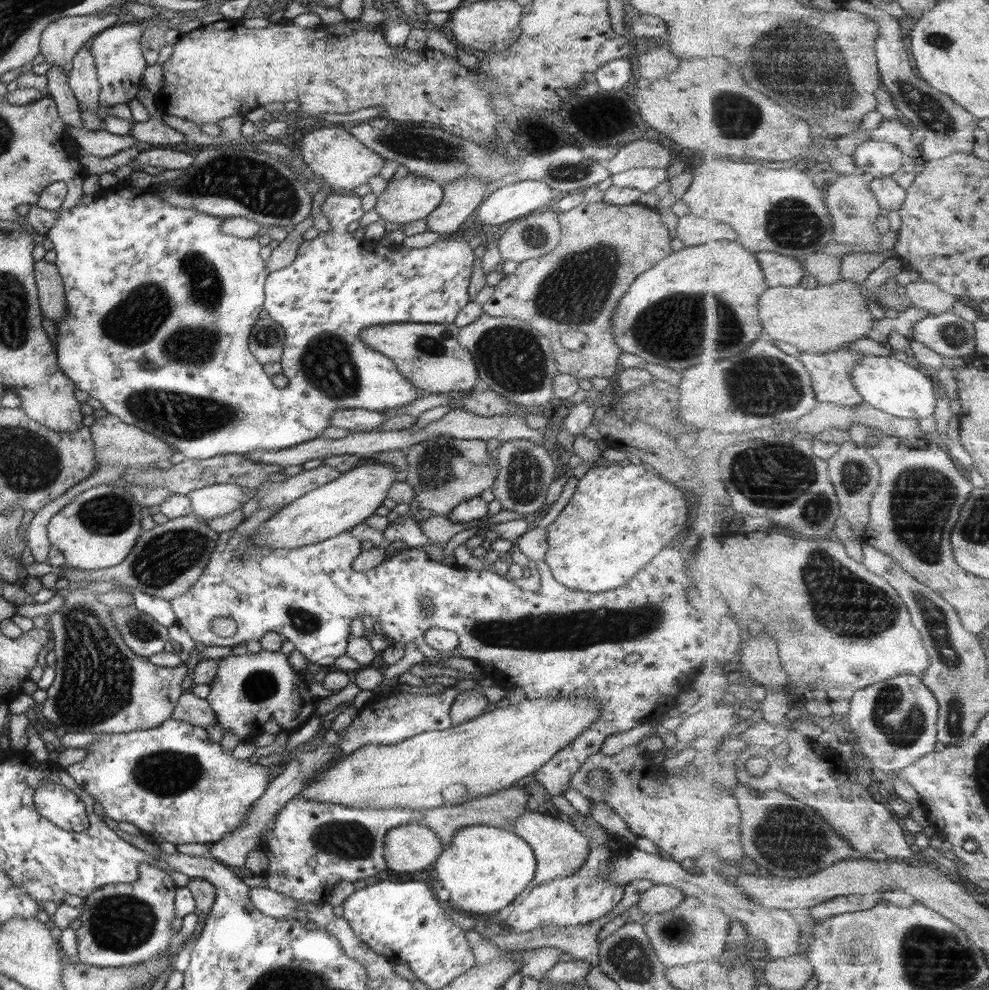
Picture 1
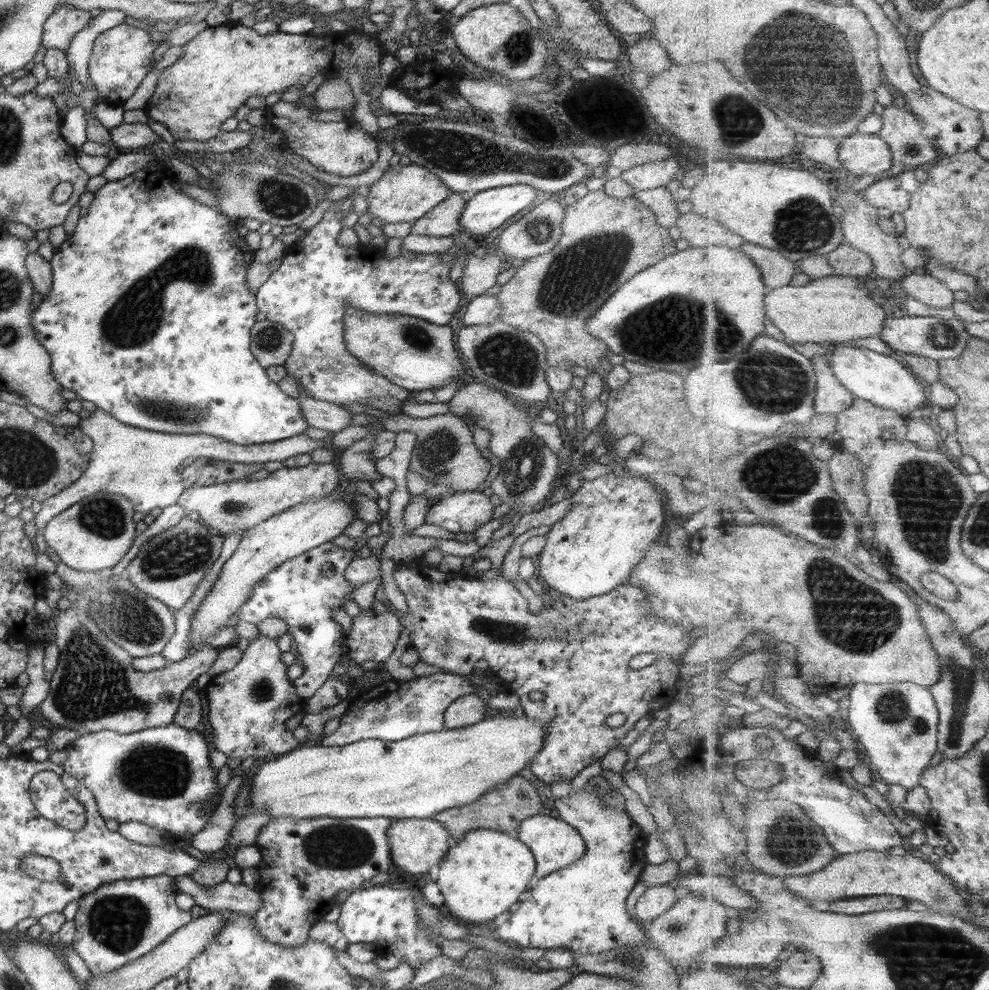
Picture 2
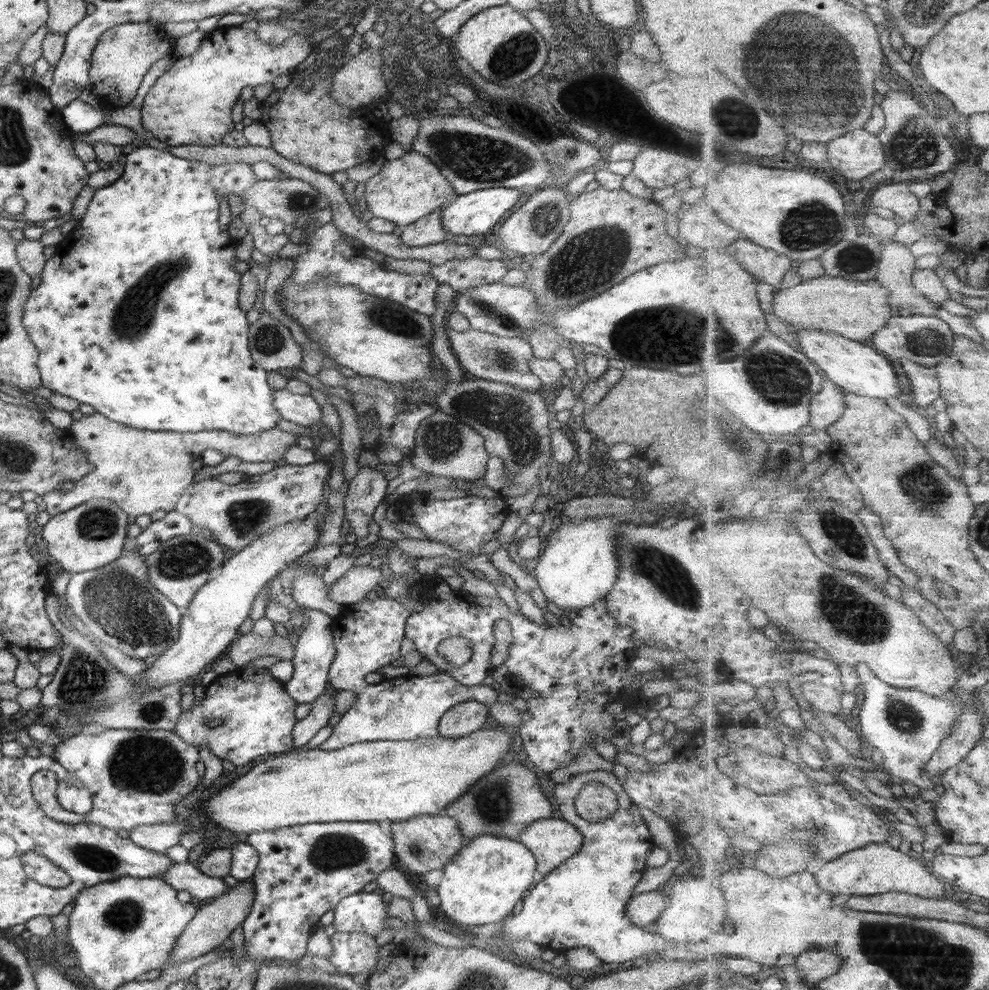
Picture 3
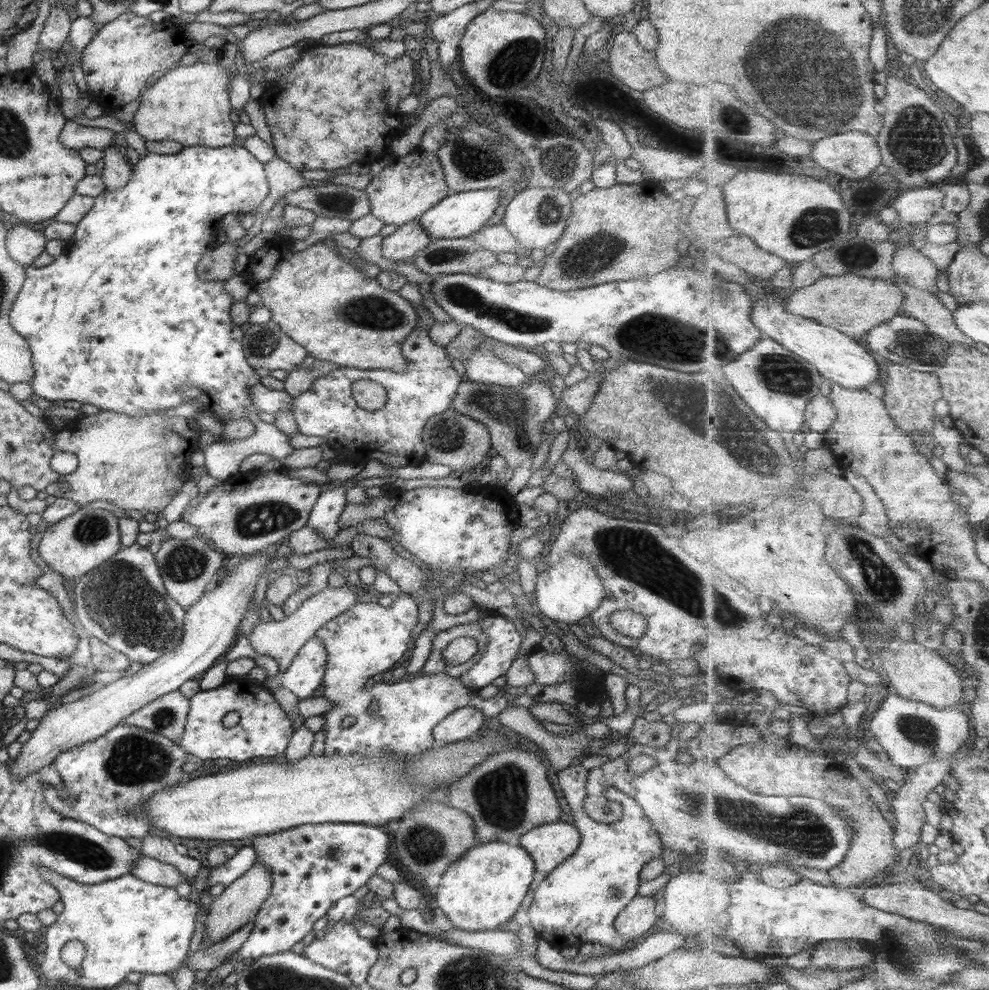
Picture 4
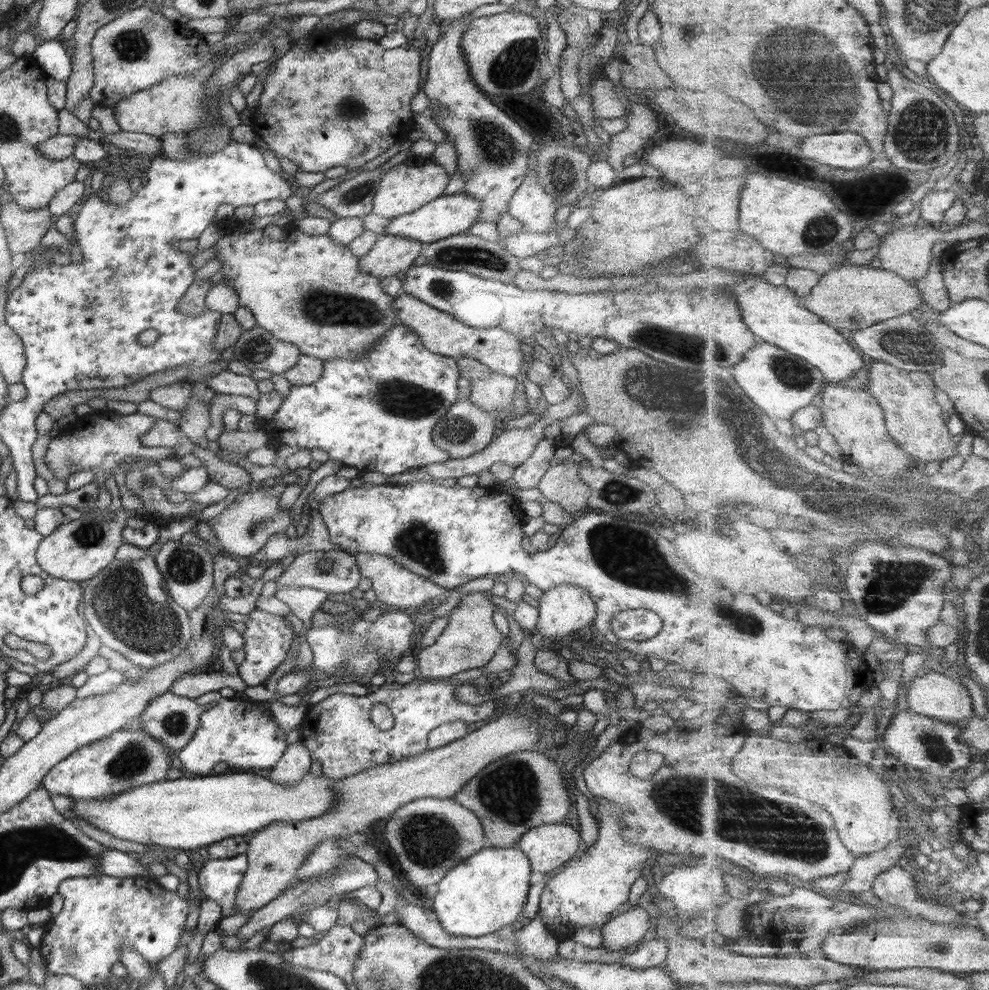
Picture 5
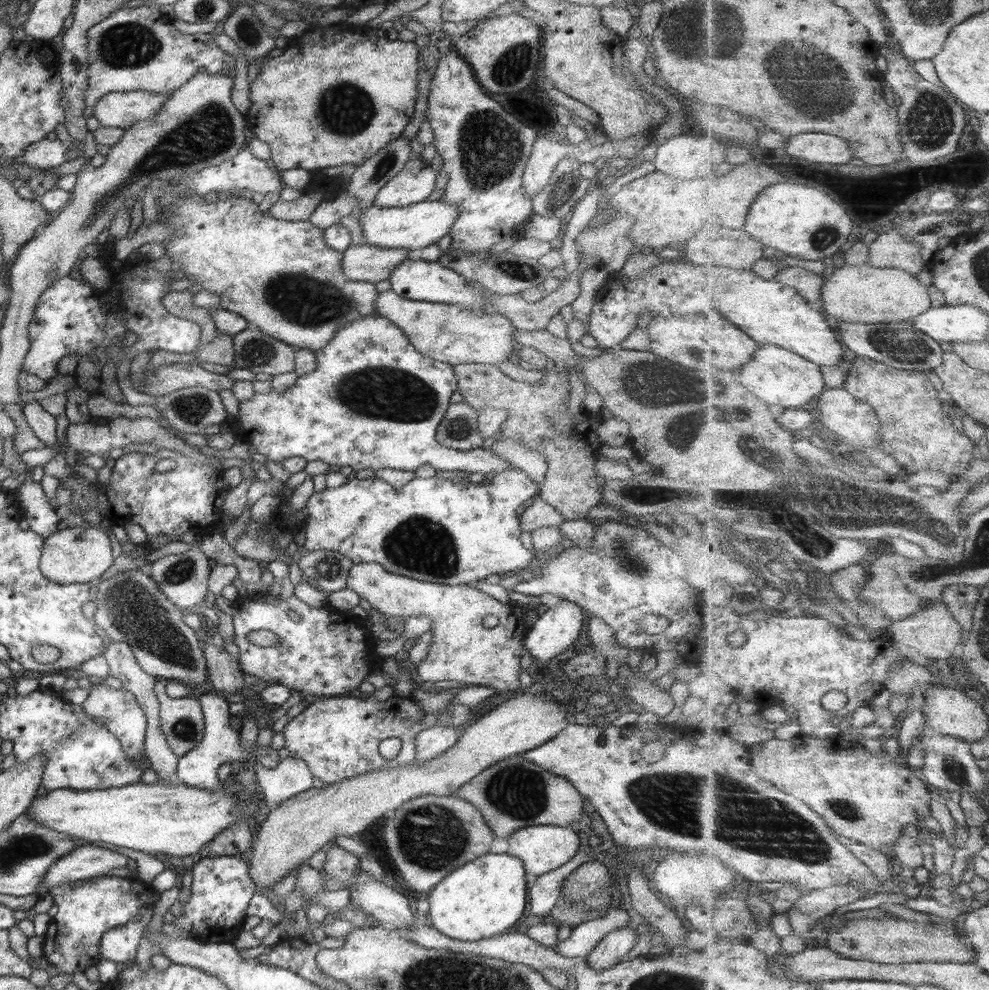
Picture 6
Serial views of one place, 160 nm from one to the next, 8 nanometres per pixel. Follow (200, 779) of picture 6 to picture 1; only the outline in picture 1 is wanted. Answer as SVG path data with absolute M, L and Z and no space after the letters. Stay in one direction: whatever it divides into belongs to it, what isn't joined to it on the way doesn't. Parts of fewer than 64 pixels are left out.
M260 650L257 653L246 652L242 655L230 654L218 659L217 673L211 680L209 693L204 698L214 712L216 724L221 730L228 730L239 738L240 742L252 742L255 736L263 732L265 722L275 722L282 730L296 730L303 726L316 707L317 698L309 694L308 684L300 672L291 668L285 654L281 651Z

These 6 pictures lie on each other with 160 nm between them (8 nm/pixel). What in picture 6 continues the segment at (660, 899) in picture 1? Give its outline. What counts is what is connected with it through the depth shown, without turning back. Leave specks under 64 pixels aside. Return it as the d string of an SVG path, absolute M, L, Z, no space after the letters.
M630 923L605 935L584 958L591 970L605 970L622 960L635 942L635 927Z

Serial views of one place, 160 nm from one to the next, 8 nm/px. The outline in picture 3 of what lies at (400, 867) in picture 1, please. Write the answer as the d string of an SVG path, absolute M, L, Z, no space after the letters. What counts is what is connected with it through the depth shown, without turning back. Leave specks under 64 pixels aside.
M444 814L437 816L419 815L391 825L394 855L400 864L417 874L429 870L441 870L459 849L465 845L465 838L457 828L457 821Z

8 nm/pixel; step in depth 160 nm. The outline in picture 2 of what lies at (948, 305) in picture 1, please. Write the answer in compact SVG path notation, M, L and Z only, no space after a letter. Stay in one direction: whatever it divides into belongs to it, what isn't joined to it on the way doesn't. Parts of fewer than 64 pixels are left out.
M910 273L903 280L902 292L919 302L935 308L952 308L955 298L953 291L929 274Z

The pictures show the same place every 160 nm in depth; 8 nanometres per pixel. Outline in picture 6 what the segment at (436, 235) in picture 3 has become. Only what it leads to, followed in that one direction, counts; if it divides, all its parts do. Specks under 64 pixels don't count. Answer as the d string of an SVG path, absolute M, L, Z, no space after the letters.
M368 244L352 246L342 252L341 270L351 282L374 284L388 278L392 268L407 257L402 248L377 248Z

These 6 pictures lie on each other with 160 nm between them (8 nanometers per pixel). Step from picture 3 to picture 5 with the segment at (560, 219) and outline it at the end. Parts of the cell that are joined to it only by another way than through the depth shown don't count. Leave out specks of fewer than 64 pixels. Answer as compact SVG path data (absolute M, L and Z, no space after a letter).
M531 165L521 184L514 190L508 205L509 215L520 222L525 232L549 234L556 226L553 221L555 212L553 199L544 191Z

